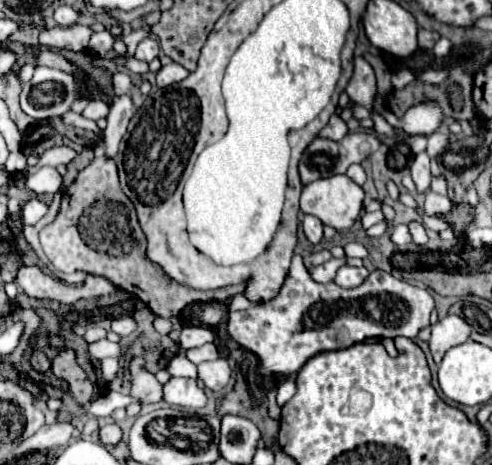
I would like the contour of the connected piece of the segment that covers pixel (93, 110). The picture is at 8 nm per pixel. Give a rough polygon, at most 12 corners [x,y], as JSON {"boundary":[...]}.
{"boundary":[[91,100],[83,116],[89,120],[105,118],[111,104],[103,100]]}

